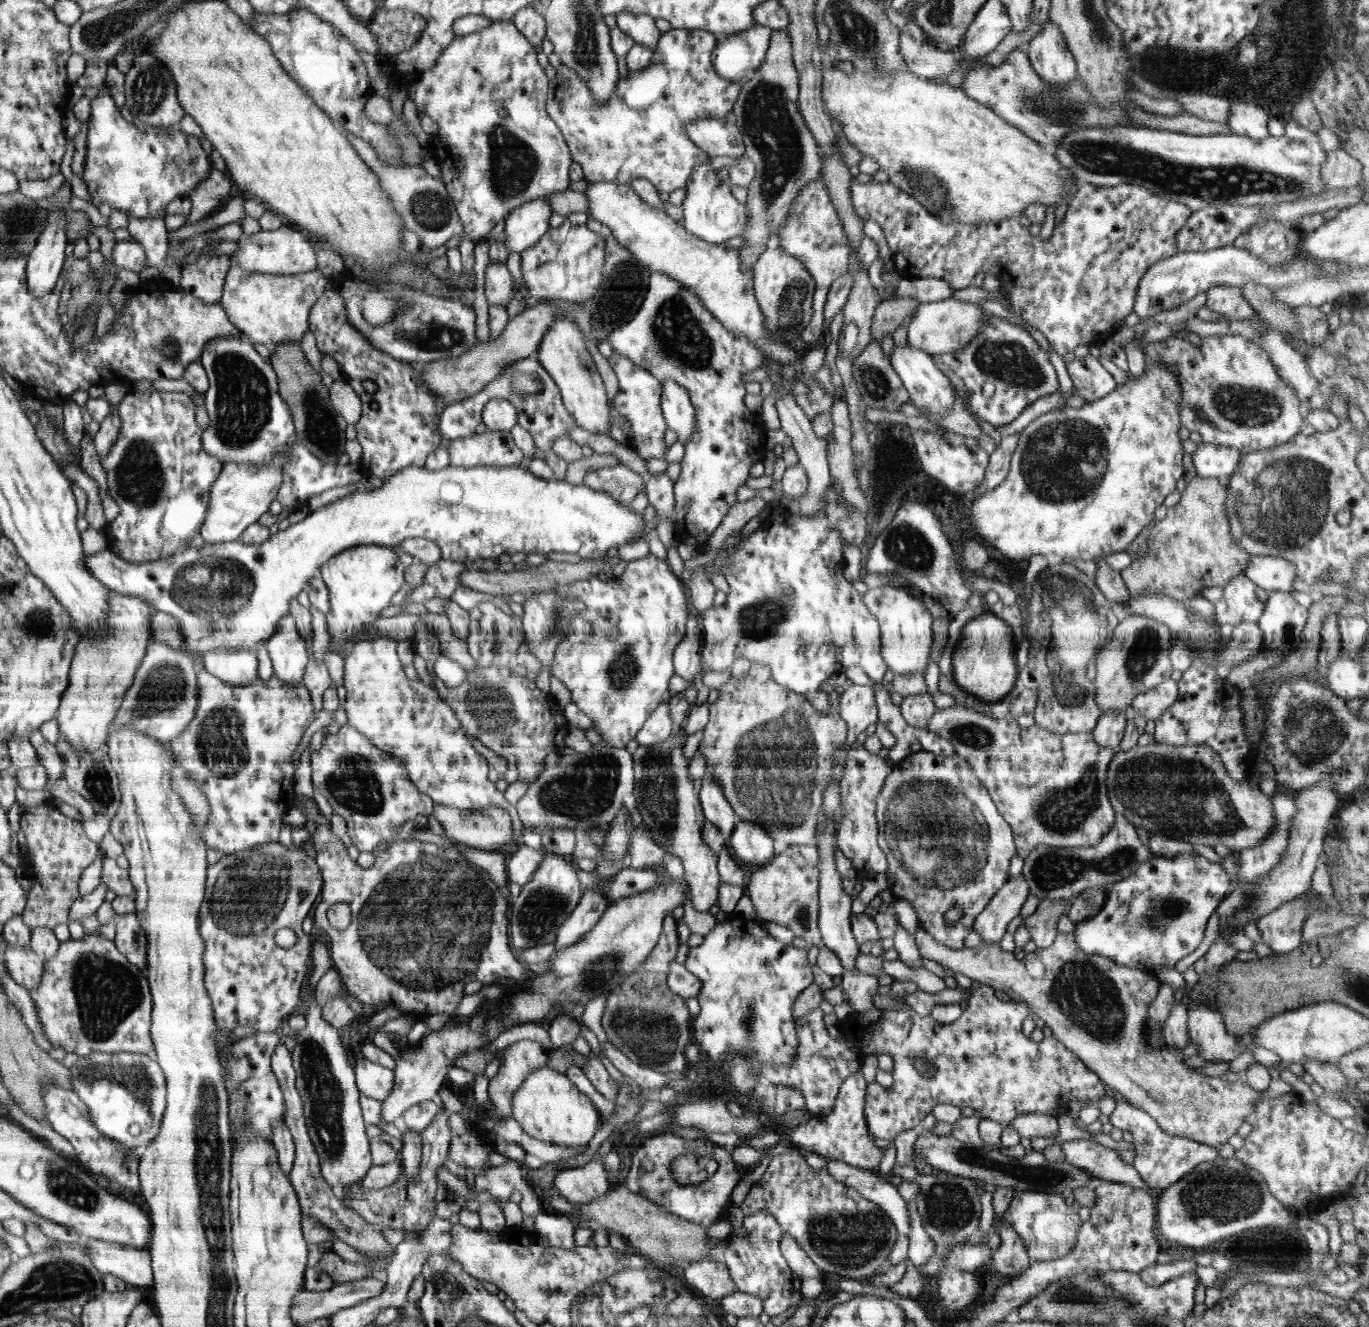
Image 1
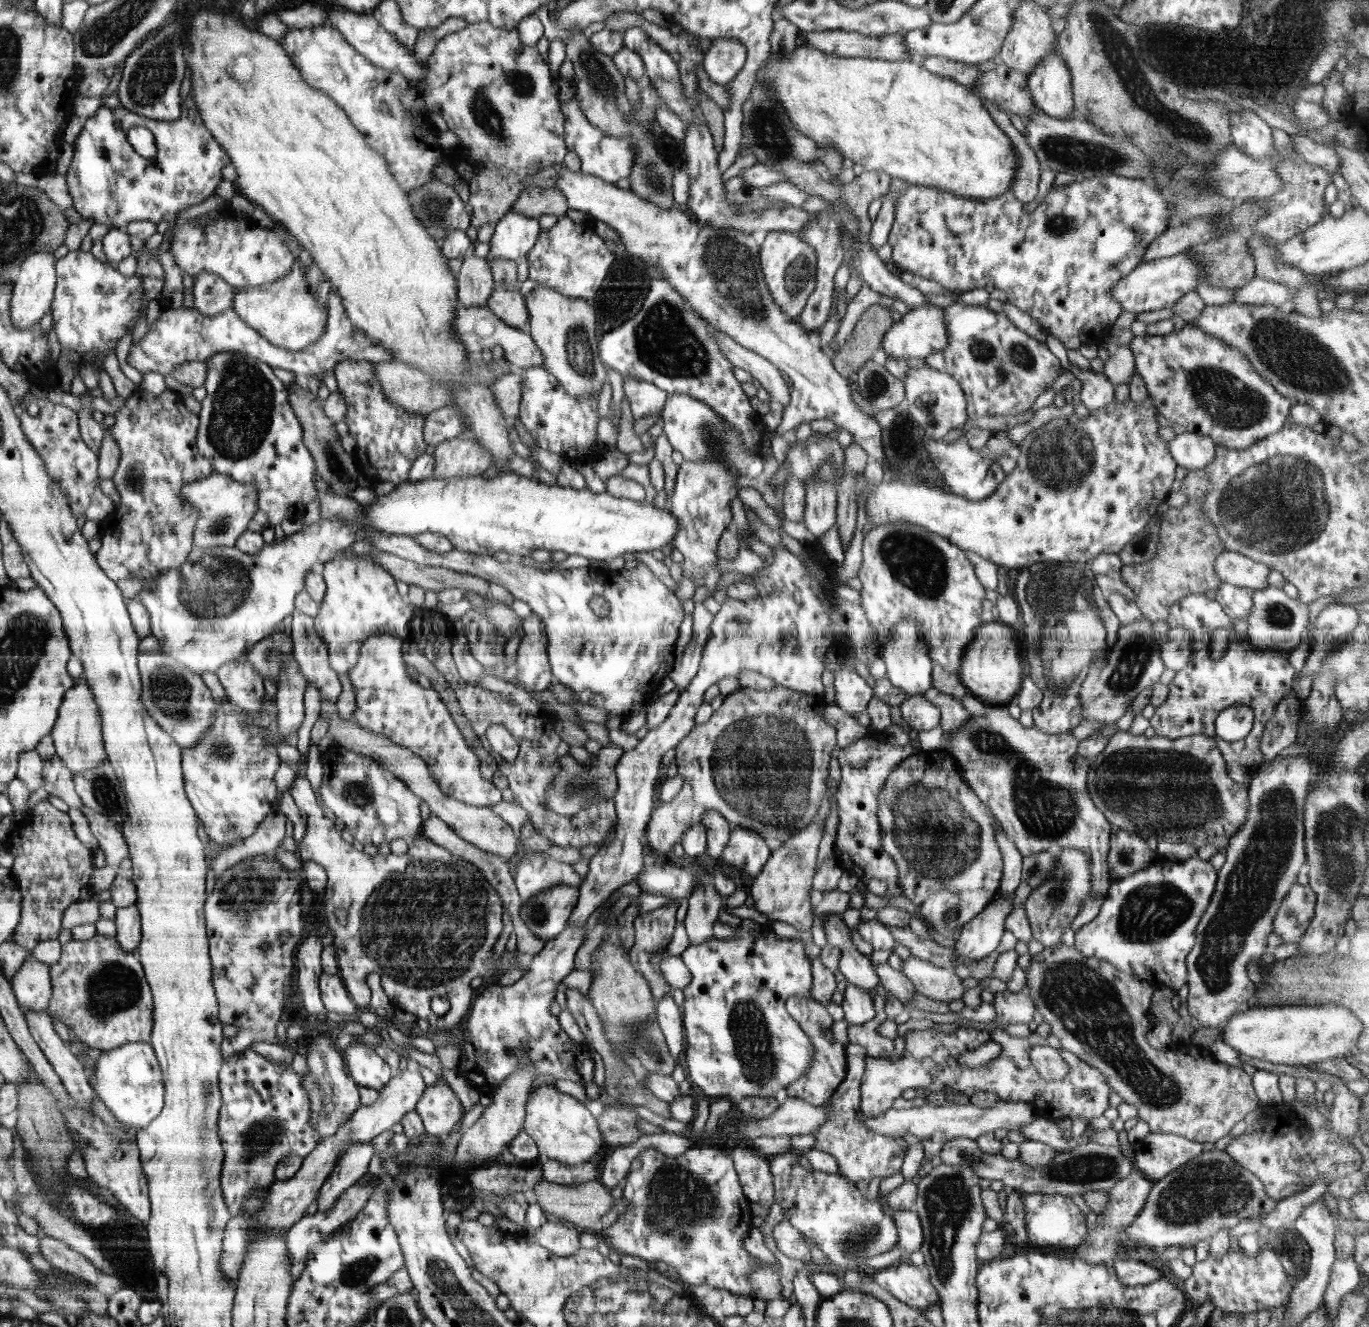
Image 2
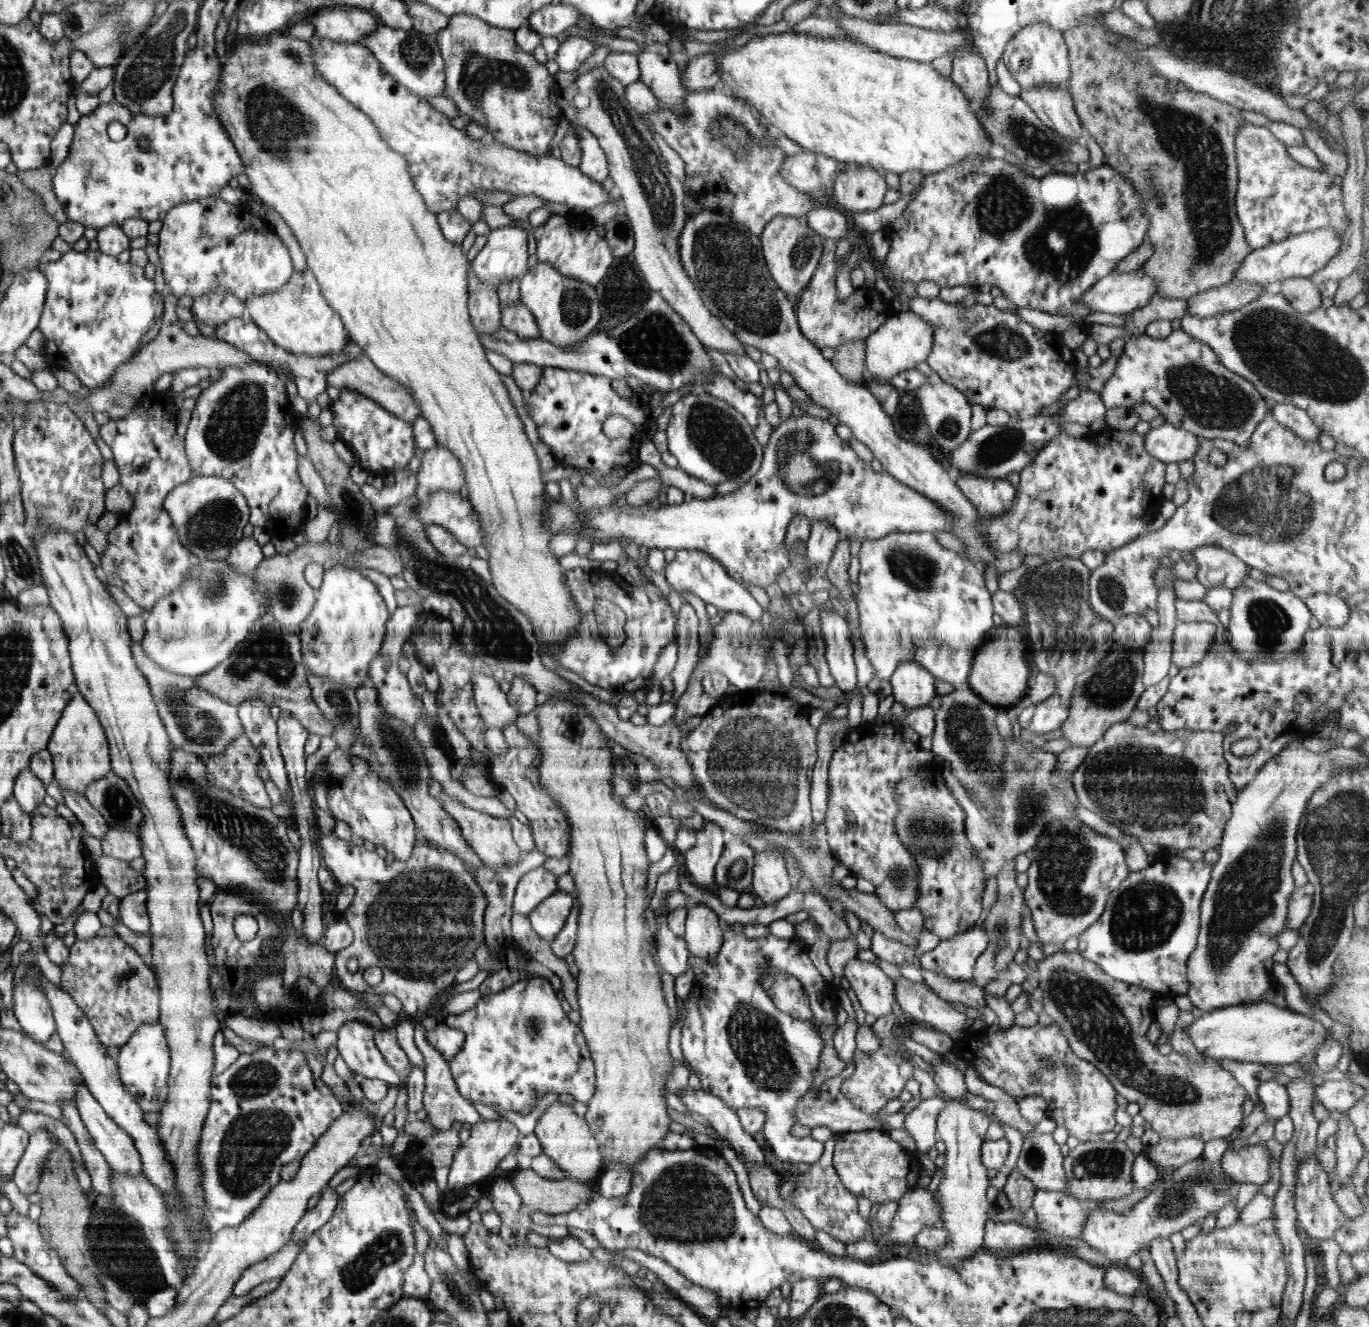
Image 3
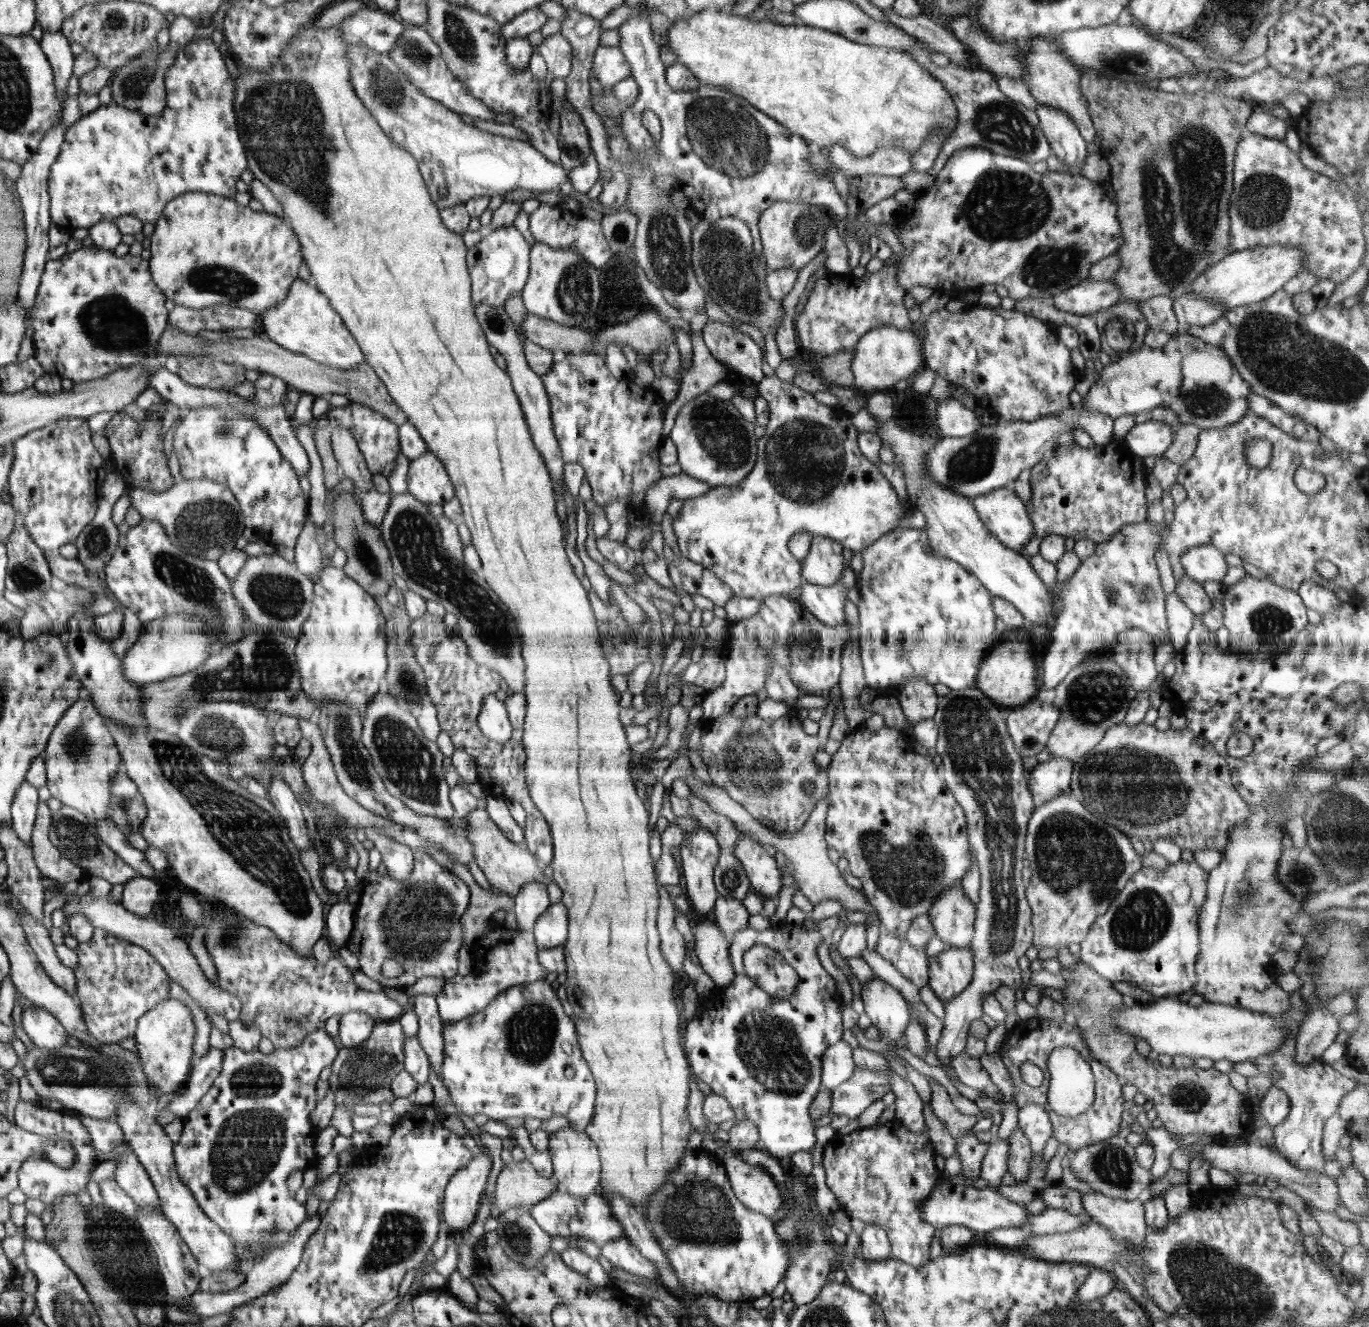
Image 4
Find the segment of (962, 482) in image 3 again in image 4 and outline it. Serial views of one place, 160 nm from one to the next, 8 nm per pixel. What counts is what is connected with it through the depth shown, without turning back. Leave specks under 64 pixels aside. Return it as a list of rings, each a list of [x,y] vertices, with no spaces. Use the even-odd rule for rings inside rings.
[[[1012,486],[997,488],[972,501],[990,534],[1016,553],[1020,553],[1035,535],[1027,506]]]

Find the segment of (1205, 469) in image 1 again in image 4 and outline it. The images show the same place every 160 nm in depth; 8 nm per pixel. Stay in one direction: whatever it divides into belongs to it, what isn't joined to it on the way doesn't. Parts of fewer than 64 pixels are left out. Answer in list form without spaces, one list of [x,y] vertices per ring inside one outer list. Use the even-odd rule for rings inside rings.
[[[1150,420],[1137,424],[1124,436],[1124,442],[1136,458],[1145,456],[1162,457],[1171,446],[1176,433],[1172,426]]]

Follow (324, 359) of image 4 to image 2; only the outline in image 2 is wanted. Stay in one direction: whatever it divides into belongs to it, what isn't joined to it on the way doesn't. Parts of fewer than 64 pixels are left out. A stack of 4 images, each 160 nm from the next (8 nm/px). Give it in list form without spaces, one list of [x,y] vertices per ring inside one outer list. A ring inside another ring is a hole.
[[[300,261],[289,275],[274,283],[256,287],[234,288],[234,312],[256,329],[270,344],[288,351],[302,351],[317,343],[329,321],[328,301],[332,282],[315,264],[306,267]]]

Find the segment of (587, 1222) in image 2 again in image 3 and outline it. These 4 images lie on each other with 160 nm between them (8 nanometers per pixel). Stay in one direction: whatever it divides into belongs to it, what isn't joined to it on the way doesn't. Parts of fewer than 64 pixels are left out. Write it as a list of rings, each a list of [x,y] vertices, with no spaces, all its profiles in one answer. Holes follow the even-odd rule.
[[[530,1169],[513,1172],[513,1187],[531,1212],[564,1214],[587,1205],[594,1192],[590,1183],[572,1179],[550,1180]]]

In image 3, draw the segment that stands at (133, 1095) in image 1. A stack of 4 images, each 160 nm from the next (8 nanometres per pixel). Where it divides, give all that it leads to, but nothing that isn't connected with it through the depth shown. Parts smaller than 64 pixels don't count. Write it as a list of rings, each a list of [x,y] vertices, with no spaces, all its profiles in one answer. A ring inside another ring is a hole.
[[[152,1023],[140,1026],[129,1043],[120,1047],[120,1053],[116,1062],[119,1066],[121,1081],[128,1092],[131,1092],[136,1102],[146,1112],[157,1112],[168,1102],[169,1098],[169,1073],[172,1071],[172,1057],[170,1047],[166,1041],[165,1026]]]

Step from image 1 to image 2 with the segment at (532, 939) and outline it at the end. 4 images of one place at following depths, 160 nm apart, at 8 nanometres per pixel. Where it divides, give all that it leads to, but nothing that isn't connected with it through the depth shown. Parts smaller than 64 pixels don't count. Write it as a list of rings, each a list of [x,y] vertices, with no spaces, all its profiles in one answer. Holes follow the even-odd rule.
[[[564,883],[554,885],[522,902],[520,918],[538,938],[552,941],[567,927],[579,896],[576,887]]]

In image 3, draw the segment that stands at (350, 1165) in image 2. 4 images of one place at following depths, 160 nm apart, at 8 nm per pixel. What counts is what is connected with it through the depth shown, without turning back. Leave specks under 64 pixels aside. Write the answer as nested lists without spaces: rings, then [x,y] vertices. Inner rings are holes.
[[[326,1188],[321,1193],[321,1198],[316,1206],[305,1212],[305,1216],[297,1224],[291,1240],[296,1241],[296,1243],[304,1243],[323,1224],[326,1224],[336,1208],[337,1198],[335,1188]]]

